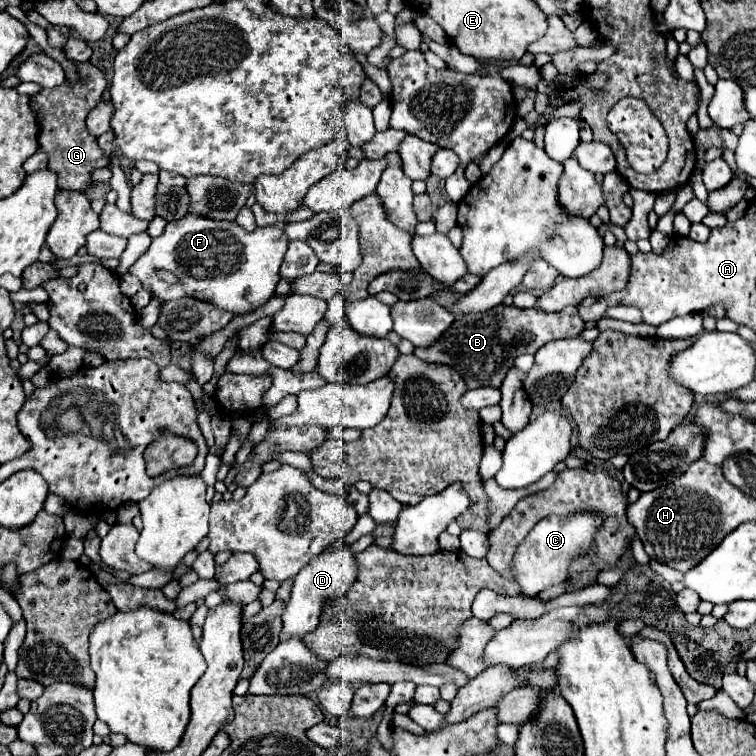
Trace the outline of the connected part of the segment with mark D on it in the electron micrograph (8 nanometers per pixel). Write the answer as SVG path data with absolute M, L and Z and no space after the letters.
M340 545L334 551L324 551L318 557L314 557L310 563L306 563L294 579L292 595L282 615L284 637L300 639L304 633L314 631L320 613L324 609L324 601L334 601L336 597L344 597L344 593L348 593L348 589L352 587L354 579L356 579L356 555L352 553L350 545Z

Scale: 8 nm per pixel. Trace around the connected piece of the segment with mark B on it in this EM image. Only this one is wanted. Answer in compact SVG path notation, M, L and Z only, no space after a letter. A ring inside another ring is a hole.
M496 305L492 311L468 313L452 323L452 327L432 345L418 347L414 355L422 361L444 363L454 367L466 379L468 389L500 387L506 371L522 353L536 353L542 345L556 339L578 337L586 323L578 315L578 307L564 307L558 313L544 313L542 309L518 309L514 305ZM510 357L510 365L508 365Z

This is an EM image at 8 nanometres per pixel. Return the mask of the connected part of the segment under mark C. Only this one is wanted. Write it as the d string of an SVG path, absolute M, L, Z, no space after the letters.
M572 513L568 517L550 515L536 523L536 527L526 535L524 543L518 547L512 563L514 581L520 583L524 595L536 595L546 587L564 583L568 577L570 563L594 543L594 531L602 525L600 517L594 513Z

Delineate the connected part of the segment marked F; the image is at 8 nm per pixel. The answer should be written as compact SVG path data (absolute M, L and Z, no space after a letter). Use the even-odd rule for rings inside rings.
M194 213L168 223L164 233L152 239L150 249L130 267L130 273L140 279L152 297L164 301L194 297L234 315L244 315L266 305L274 295L286 247L288 237L284 237L280 225L258 227L248 233L234 221L212 221L208 217L196 217ZM160 271L174 273L178 283L166 283Z

